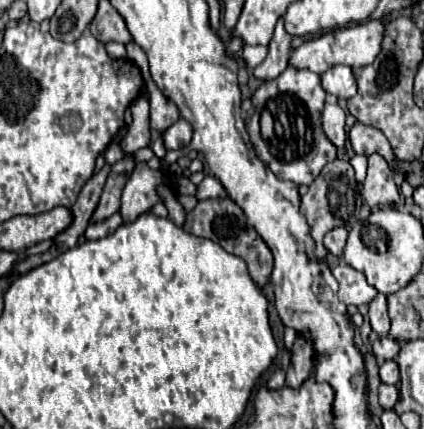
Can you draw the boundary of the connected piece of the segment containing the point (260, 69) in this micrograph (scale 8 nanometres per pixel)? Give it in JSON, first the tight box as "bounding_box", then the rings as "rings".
{"bounding_box":[253,19,291,81],"rings":[[[283,19],[277,21],[273,39],[269,43],[269,53],[263,63],[259,63],[253,69],[253,75],[261,81],[277,79],[289,65],[289,55],[291,55],[291,35],[283,27]]]}

